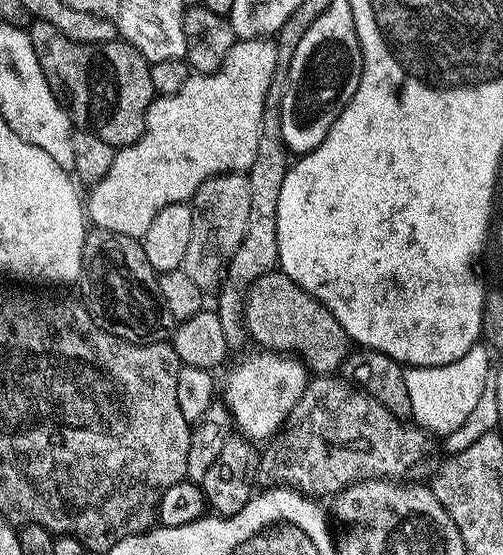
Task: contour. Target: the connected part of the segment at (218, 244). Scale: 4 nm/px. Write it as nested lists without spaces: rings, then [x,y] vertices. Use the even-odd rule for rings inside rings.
[[[219,172],[210,176],[195,190],[192,201],[192,238],[188,241],[181,270],[188,274],[188,278],[192,278],[192,282],[196,282],[198,288],[209,290],[219,287],[232,254],[236,254],[248,230],[251,210],[252,190],[249,175]]]

